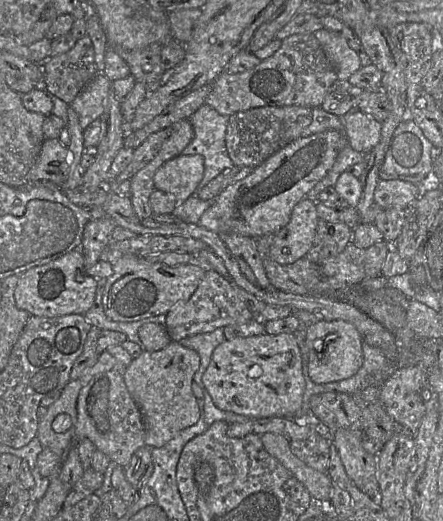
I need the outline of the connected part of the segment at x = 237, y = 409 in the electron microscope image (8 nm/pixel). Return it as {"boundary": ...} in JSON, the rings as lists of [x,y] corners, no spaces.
{"boundary":[[[263,334],[224,341],[214,350],[210,363],[202,376],[202,383],[215,407],[222,411],[247,416],[251,419],[295,418],[303,413],[305,376],[295,334]]]}

